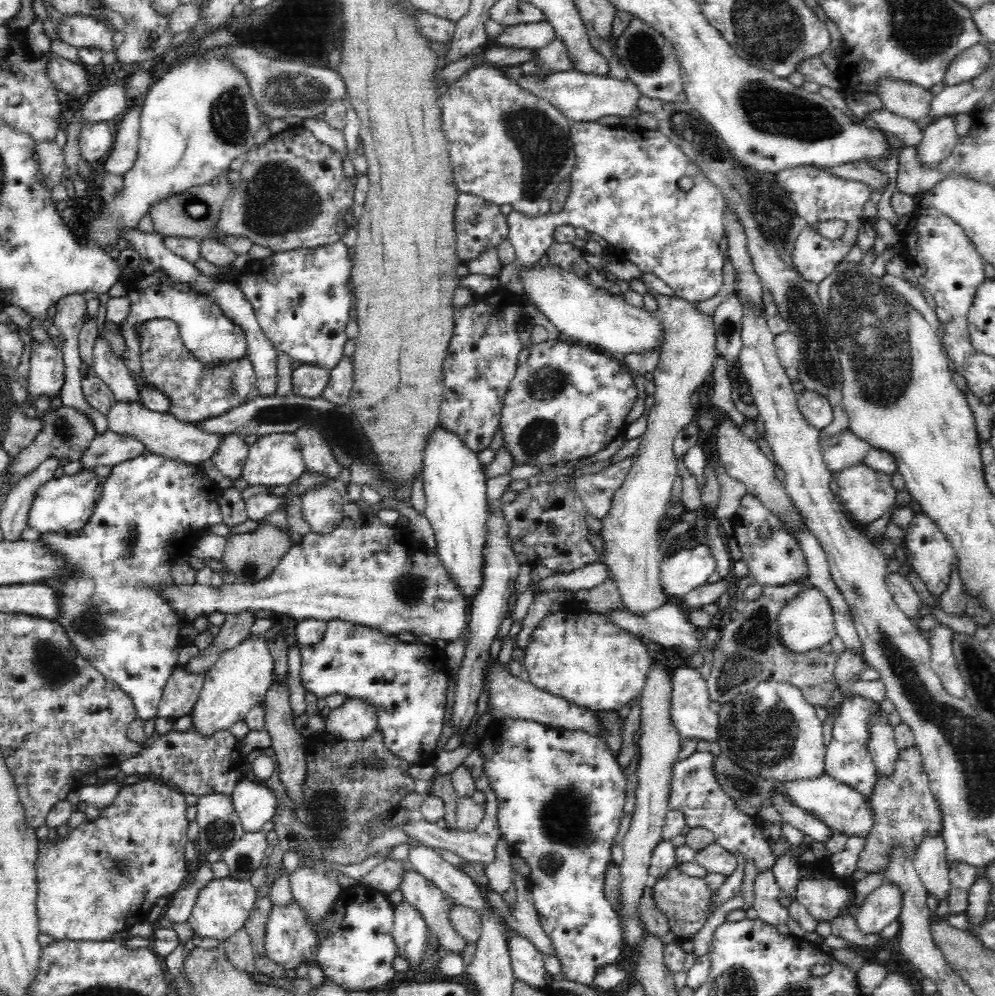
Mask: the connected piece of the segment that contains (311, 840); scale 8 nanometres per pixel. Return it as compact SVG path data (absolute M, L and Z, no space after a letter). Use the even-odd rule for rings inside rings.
M376 730L367 739L354 742L339 741L328 732L318 732L306 738L306 778L300 802L293 802L290 798L278 772L274 772L268 780L255 780L274 791L278 808L272 821L279 839L268 862L265 882L257 890L255 910L250 913L243 929L251 941L256 971L270 979L286 978L289 972L266 955L266 924L272 906L269 892L283 867L284 854L290 851L304 853L304 857L310 857L312 864L360 864L369 857L367 846L388 828L385 819L394 814L406 794L414 791L415 780L409 773L411 764L388 751L380 734ZM376 759L382 760L382 768L375 766ZM350 768L364 768L363 778L354 782L350 778Z

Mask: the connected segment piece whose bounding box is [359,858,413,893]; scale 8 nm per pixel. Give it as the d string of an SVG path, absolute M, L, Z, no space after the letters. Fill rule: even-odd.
M388 858L376 866L364 879L359 883L368 885L380 892L394 892L399 889L400 881L403 874L408 869L413 869L409 859L396 860Z

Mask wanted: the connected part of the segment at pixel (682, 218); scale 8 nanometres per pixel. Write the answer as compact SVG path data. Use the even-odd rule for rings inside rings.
M581 122L574 123L571 126L571 141L574 145L574 150L576 153L576 162L574 165L574 170L572 170L568 179L570 181L570 192L564 206L560 212L548 211L545 215L538 216L528 216L523 215L521 212L511 210L509 214L506 215L506 224L508 225L509 236L508 241L512 246L512 249L515 251L515 260L512 264L503 265L498 276L498 280L502 286L502 289L509 294L513 294L517 298L526 299L525 291L523 290L523 285L520 283L520 280L516 277L516 273L519 272L523 266L538 265L538 260L542 256L547 254L547 251L550 249L550 246L554 244L555 240L553 239L554 230L562 225L568 225L574 230L576 228L583 228L588 232L589 236L591 234L596 234L600 238L604 239L609 246L612 246L614 249L614 256L619 258L619 260L628 260L632 264L636 264L638 270L642 274L655 274L663 280L670 288L672 288L676 297L681 299L686 299L690 302L700 302L703 300L708 300L712 298L720 288L722 288L722 266L724 264L725 255L720 251L720 243L722 238L724 238L724 219L723 214L725 213L726 204L724 204L724 199L722 199L722 193L720 189L713 185L709 181L709 177L706 176L705 172L702 171L701 167L697 164L694 164L693 161L689 160L689 157L681 151L681 148L674 144L674 141L671 141L656 129L642 129L638 128L637 130L626 130L622 124L610 126L602 125L599 122ZM682 176L692 176L694 178L694 187L689 192L682 192L678 189L676 185L676 180L682 178Z

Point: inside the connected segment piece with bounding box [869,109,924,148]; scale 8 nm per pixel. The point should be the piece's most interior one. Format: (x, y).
(908, 131)

